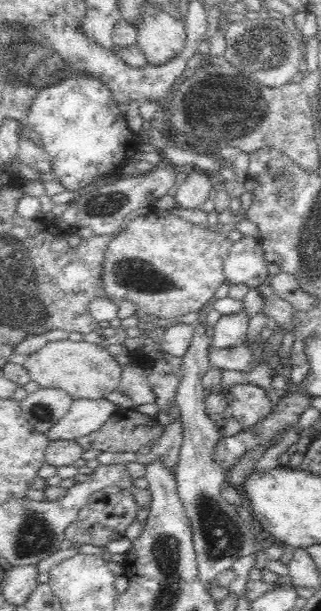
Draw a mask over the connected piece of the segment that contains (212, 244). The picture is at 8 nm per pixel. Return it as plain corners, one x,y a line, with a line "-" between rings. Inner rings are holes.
152,208
144,217
129,219
107,246
100,273
100,284
104,292
102,298
118,305
122,301
128,301
138,311
160,319
175,319
188,313
201,313
204,305
211,301
220,285
227,280
223,266
232,247
234,242
229,239
227,233
194,225
182,217
173,215
169,210

